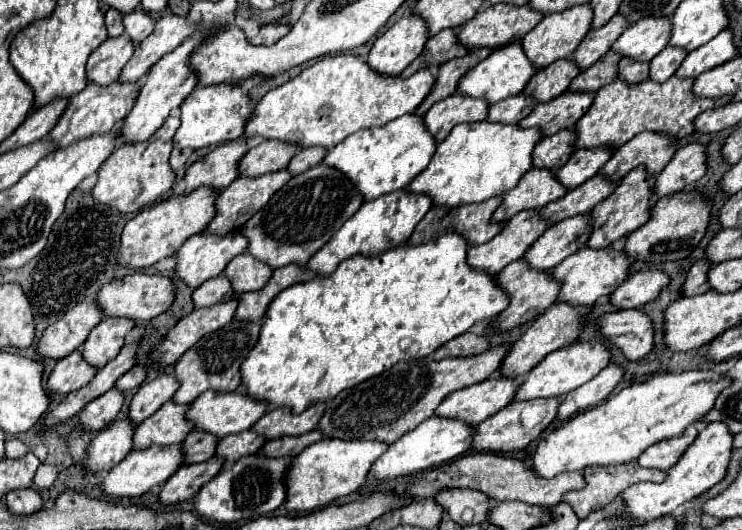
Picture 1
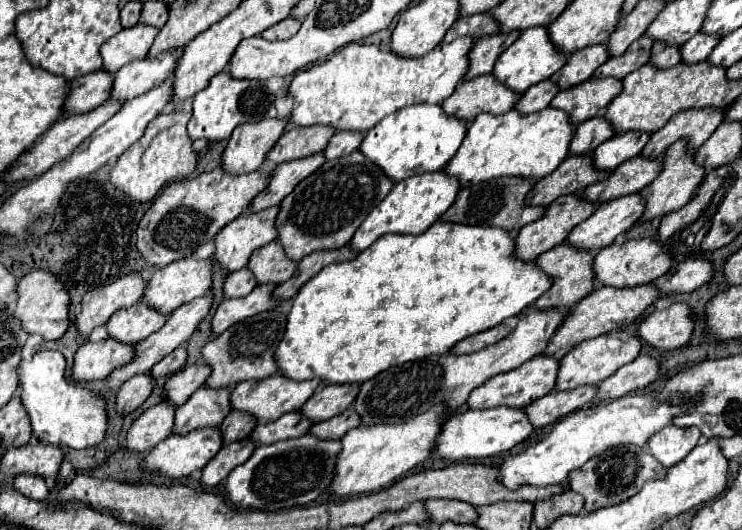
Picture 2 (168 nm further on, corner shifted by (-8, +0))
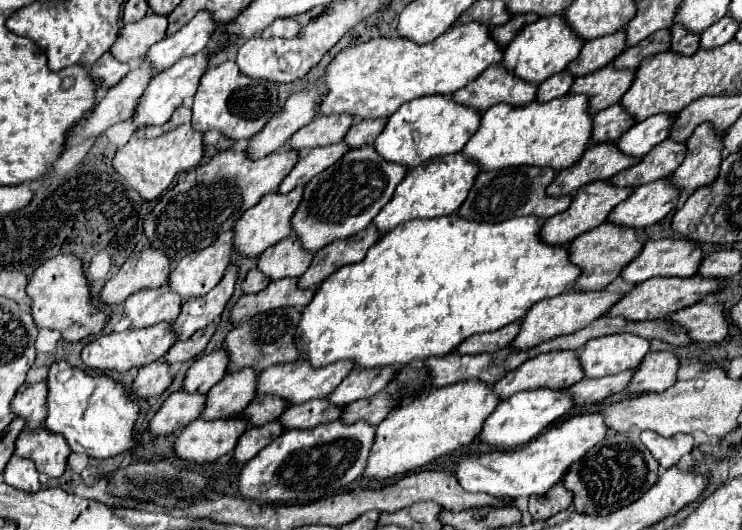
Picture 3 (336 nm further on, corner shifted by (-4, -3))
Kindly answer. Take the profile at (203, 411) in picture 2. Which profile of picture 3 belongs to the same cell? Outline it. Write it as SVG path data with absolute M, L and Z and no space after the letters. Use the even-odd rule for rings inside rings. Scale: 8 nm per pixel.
M240 370L236 374L226 374L216 386L206 392L204 410L200 414L202 420L218 420L218 418L232 418L238 416L244 406L254 398L256 386L256 372L254 370Z

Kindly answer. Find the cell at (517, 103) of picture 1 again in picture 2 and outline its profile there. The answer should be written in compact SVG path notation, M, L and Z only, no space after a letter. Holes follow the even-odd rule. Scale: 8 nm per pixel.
M550 79L540 81L540 83L536 83L534 87L530 87L530 89L522 95L522 99L518 101L516 109L518 109L520 113L536 113L536 111L542 111L542 109L546 109L546 107L550 105L550 101L552 101L558 93L560 93L560 87L558 87L554 81L550 81Z

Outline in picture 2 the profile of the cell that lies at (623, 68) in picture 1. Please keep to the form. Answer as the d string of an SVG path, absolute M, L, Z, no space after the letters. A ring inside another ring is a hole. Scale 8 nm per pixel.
M654 43L650 63L660 69L674 67L676 63L680 63L680 47L668 47L668 43Z

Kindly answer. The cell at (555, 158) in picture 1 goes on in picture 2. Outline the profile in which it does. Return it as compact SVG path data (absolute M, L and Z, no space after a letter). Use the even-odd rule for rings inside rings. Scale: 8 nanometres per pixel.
M596 115L576 127L576 135L570 143L572 155L590 155L600 143L608 141L612 135L612 127L608 127L608 121L602 115Z

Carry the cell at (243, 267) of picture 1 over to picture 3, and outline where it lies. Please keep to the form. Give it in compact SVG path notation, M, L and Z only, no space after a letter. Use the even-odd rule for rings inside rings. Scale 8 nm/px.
M294 236L280 240L278 244L266 248L258 256L260 272L272 280L280 280L286 276L298 278L308 270L310 262L312 262L312 254L302 250L300 242L296 242Z

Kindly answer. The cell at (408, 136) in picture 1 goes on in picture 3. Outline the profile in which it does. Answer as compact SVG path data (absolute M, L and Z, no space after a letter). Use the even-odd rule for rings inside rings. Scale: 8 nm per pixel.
M424 96L412 102L406 102L392 114L384 130L374 140L374 150L392 164L402 164L408 170L416 168L432 158L442 158L456 154L464 148L468 138L476 132L480 114L472 108L456 104L446 96ZM416 134L416 136L414 136Z

